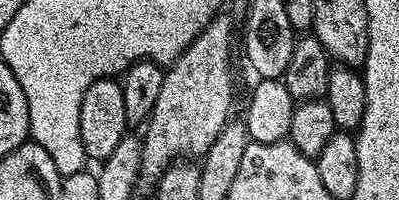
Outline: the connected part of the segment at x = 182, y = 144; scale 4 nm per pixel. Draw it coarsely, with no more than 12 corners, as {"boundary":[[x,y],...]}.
{"boundary":[[215,16],[169,63],[141,177],[198,160],[232,118],[234,26]]}

